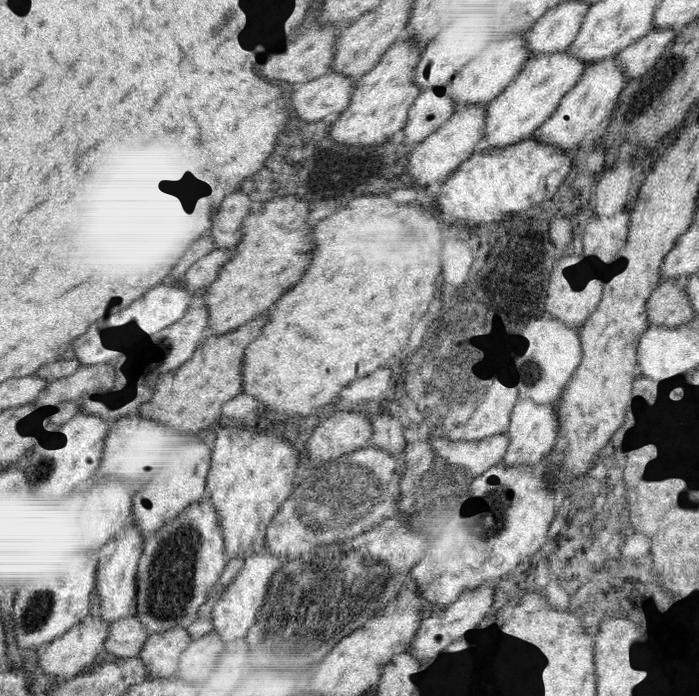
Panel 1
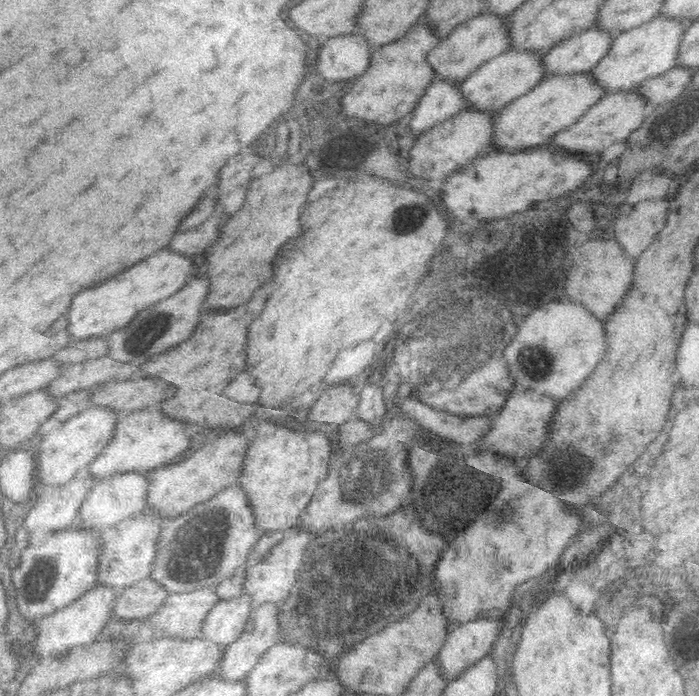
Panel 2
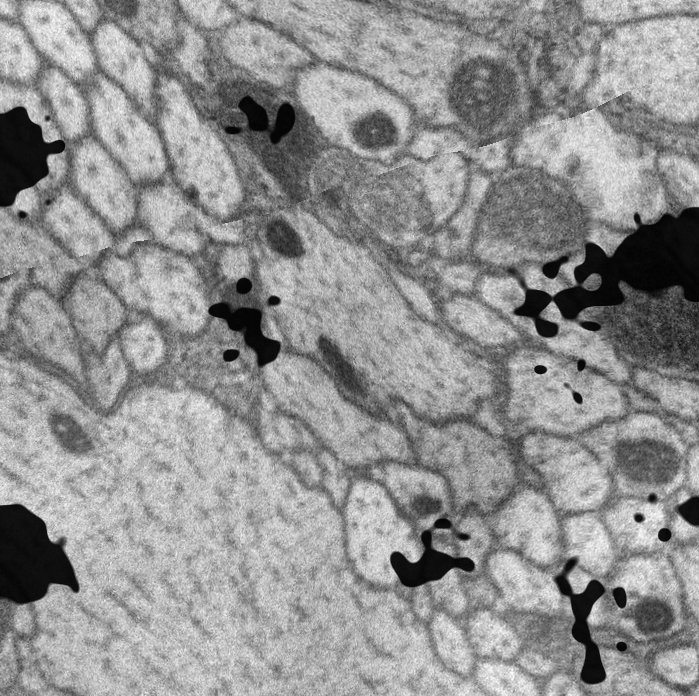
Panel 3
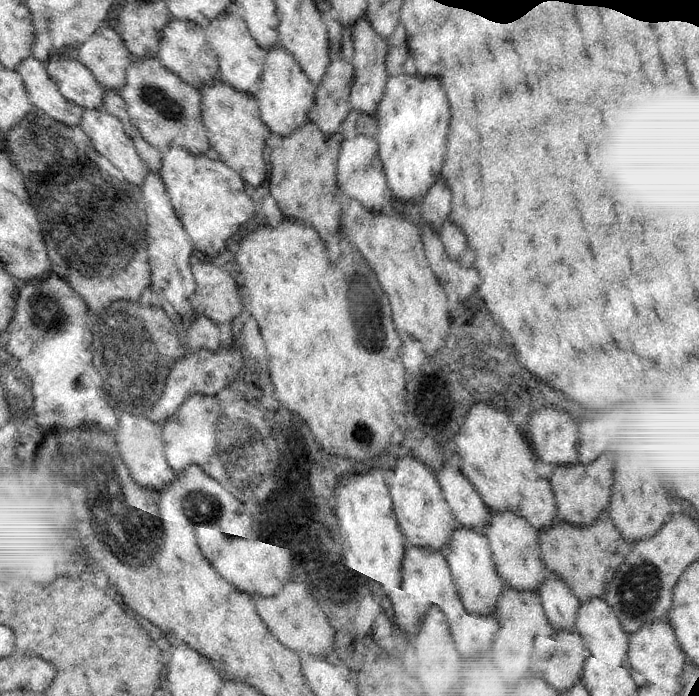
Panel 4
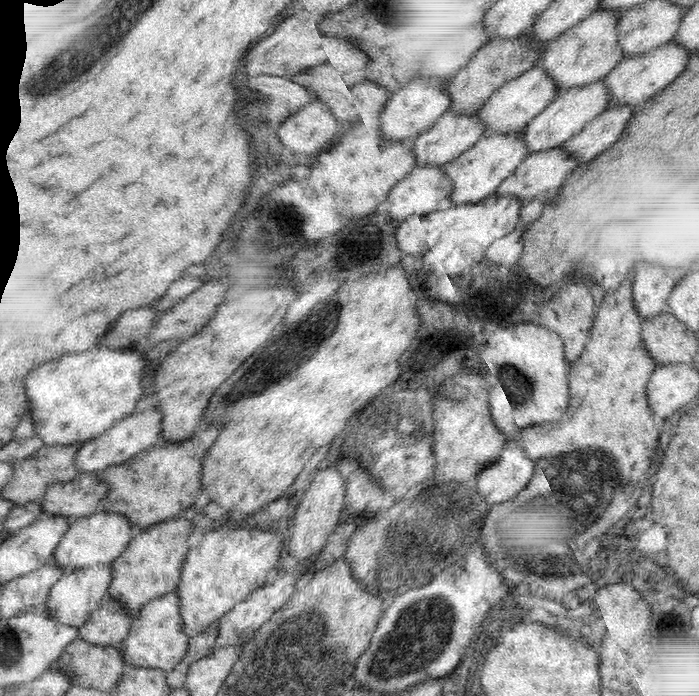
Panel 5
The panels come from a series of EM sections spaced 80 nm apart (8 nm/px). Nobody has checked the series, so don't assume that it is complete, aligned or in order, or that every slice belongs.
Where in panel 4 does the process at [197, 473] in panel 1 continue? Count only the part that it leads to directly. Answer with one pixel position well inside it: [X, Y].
[238, 138]

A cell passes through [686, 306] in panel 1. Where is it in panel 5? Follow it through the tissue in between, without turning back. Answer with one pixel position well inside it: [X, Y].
[666, 341]

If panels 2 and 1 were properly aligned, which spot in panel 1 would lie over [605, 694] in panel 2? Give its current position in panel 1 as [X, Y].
[587, 693]

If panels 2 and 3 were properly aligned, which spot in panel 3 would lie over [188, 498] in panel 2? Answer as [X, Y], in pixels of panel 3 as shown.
[587, 468]

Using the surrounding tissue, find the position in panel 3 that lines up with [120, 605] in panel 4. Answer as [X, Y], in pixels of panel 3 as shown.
[463, 20]

